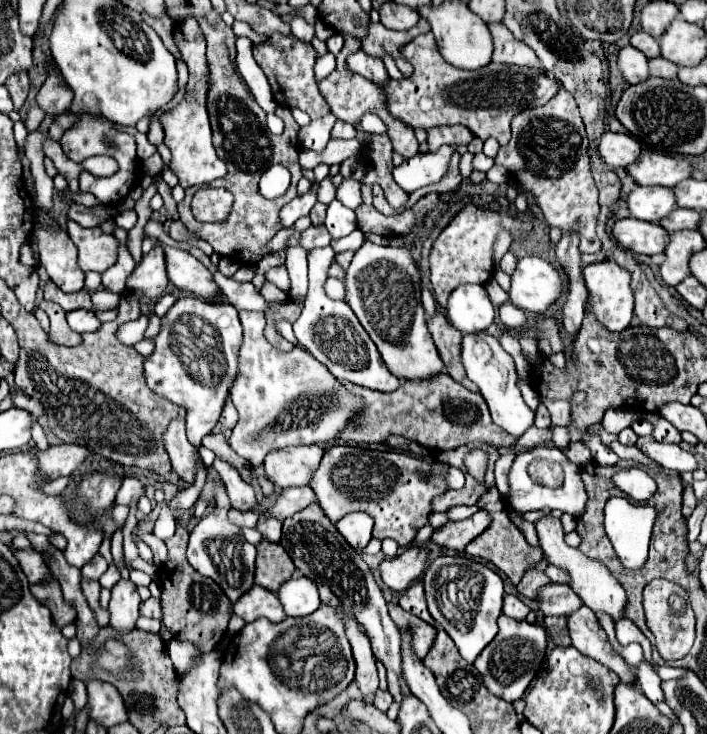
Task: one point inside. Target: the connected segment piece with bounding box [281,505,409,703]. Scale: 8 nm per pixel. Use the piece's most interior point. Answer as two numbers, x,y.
318,551

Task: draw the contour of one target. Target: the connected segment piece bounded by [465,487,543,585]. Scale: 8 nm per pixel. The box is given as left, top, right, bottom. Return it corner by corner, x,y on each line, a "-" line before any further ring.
495,487
489,489
489,491
481,497
479,505
481,505
485,511
491,513
493,523
489,525
489,529
485,529
485,533
481,533
477,539
473,539
473,541
465,547
465,553
471,555
471,557
481,557
481,559
491,561
493,565
497,565
497,567
513,581
513,585
517,585
517,583
521,581
521,577
525,575
525,571
529,571
535,563
539,563
539,561
543,559
543,551
541,551
539,547
531,547
531,545
525,541
523,533
521,533
521,531
513,525
513,521
509,519
507,511
505,511
505,501
501,499
501,495
497,493

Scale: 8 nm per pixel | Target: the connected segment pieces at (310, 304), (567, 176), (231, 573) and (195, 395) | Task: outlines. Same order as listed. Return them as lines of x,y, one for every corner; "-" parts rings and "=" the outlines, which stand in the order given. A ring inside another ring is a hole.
331,247
307,251
309,293
307,293
301,317
293,323
295,337
299,345
305,347
317,361
321,361
339,381
349,381
349,383
375,389
375,391
395,391
401,385
401,381
381,361
381,355
377,353
375,343
371,341
367,331
357,321
351,307
345,301
329,299
323,289
333,257
335,253
=
561,87
557,97
547,105
525,109
513,119
511,139
499,149
495,163
505,165
509,175
525,187
527,195
535,197
549,227
561,227
563,233
577,229
581,231
583,253
601,251
601,241
595,233
599,217
597,187
589,169
585,127
573,95
565,91
565,87
-
575,221
579,221
579,225
575,225
=
215,505
213,511
195,525
189,537
187,559
201,575
217,581
217,585
221,585
231,601
237,601
245,591
255,585
255,547
245,541
241,529
229,521
227,513
229,507
=
205,299
177,301
161,319
161,329
153,339
155,349
145,359
145,367
157,371
145,371
145,381
151,391
187,411
187,439
195,447
213,431
227,403
229,387
237,373
241,339
243,329
237,309
229,303
209,303

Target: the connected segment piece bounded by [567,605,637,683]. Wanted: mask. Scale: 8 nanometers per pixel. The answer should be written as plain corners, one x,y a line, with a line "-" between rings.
583,605
577,613
571,613
567,617
567,623
569,623
573,647
577,647
587,657
593,657
595,661
613,669
621,677
621,681
637,683
635,673
625,663
625,659
609,645
603,627
599,625
595,613
589,607

